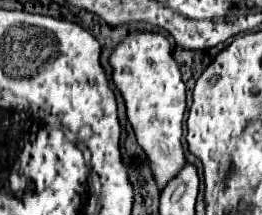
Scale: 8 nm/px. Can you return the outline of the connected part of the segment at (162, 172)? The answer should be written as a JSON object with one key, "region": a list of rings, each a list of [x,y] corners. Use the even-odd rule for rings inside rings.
{"region":[[[137,31],[113,51],[111,65],[113,81],[125,99],[127,119],[135,131],[137,143],[147,155],[159,191],[163,191],[163,187],[175,179],[185,165],[181,147],[185,85],[181,81],[181,71],[171,57],[171,45],[163,35]]]}

